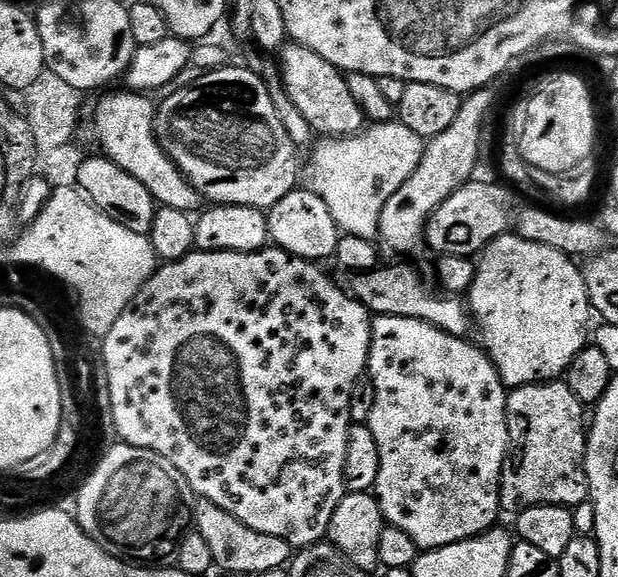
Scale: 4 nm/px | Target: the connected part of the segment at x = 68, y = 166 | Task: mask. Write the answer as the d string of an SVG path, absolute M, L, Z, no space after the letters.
M44 68L43 73L25 90L28 109L25 116L32 128L37 145L38 172L56 188L72 187L78 182L79 168L84 161L84 154L79 154L75 146L75 123L79 119L80 90L69 87L65 79L53 75L53 71Z

